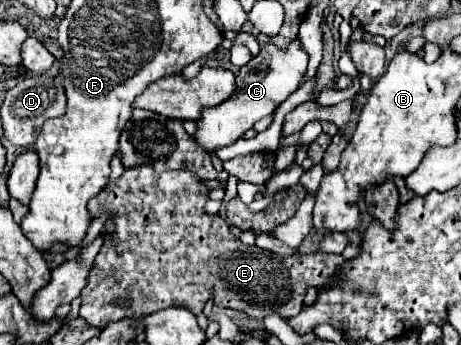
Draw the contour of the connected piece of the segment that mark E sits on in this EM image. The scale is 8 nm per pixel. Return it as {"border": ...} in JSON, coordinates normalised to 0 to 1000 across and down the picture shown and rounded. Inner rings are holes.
{"border":[[[286,484],[286,490],[273,490],[260,519],[252,530],[234,530],[208,571],[200,571],[191,583],[191,612],[200,629],[217,629],[221,617],[230,612],[252,612],[252,629],[247,629],[247,646],[252,646],[252,681],[239,687],[239,681],[226,681],[226,716],[217,722],[217,733],[208,739],[204,751],[204,768],[195,780],[195,803],[191,803],[191,826],[182,832],[178,843],[178,884],[174,884],[174,913],[200,942],[200,948],[213,948],[213,954],[226,954],[239,930],[260,930],[260,925],[273,925],[273,919],[312,919],[312,913],[330,913],[347,896],[364,896],[364,890],[408,890],[412,901],[421,901],[421,913],[430,913],[451,861],[464,855],[464,884],[473,890],[499,890],[499,896],[516,896],[551,925],[573,925],[573,913],[586,913],[586,907],[603,907],[607,919],[616,925],[629,925],[633,913],[646,913],[655,884],[659,884],[659,867],[651,867],[651,855],[659,855],[672,832],[685,832],[685,838],[707,838],[725,820],[729,797],[733,797],[733,774],[746,762],[746,745],[742,739],[716,739],[716,733],[685,733],[685,739],[633,739],[633,745],[607,745],[599,733],[586,733],[586,728],[573,728],[573,722],[560,722],[560,716],[534,716],[525,710],[495,664],[495,646],[469,623],[469,629],[451,629],[443,617],[443,588],[451,577],[451,548],[438,536],[438,525],[416,501],[416,496],[360,496],[360,501],[338,501],[330,496],[330,484]],[[265,861],[265,867],[278,867],[269,884],[252,884],[247,872]]]}

